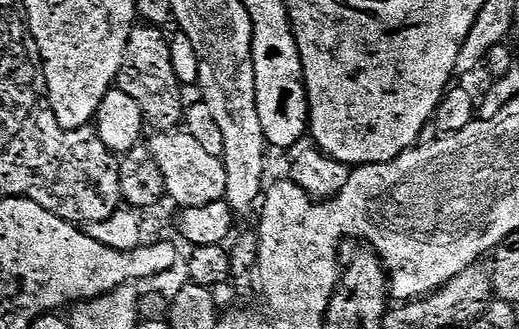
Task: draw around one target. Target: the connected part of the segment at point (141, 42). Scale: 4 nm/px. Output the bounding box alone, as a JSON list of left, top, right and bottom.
[126,23,185,134]

